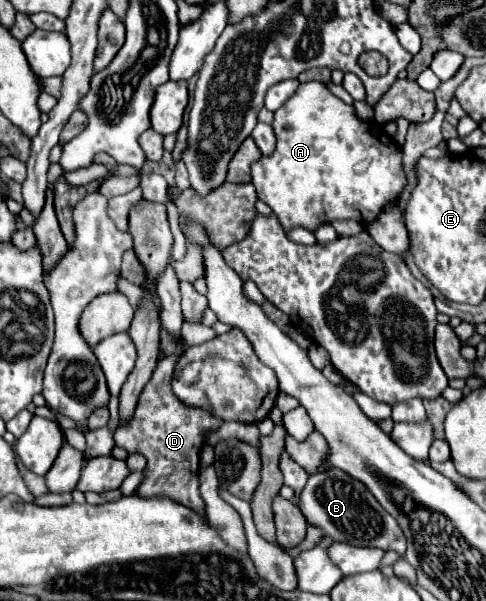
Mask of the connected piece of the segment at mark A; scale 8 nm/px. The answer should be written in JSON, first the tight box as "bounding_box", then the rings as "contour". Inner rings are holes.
{"bounding_box":[252,82,406,230],"contour":[[[306,82],[306,86],[300,86],[298,92],[278,112],[274,112],[272,128],[278,138],[276,150],[252,164],[252,184],[258,200],[272,208],[284,230],[294,226],[316,230],[320,224],[348,218],[368,224],[388,202],[396,200],[406,186],[406,176],[402,172],[402,150],[398,144],[386,132],[382,134],[378,124],[360,120],[354,106],[344,104],[322,82]]]}

